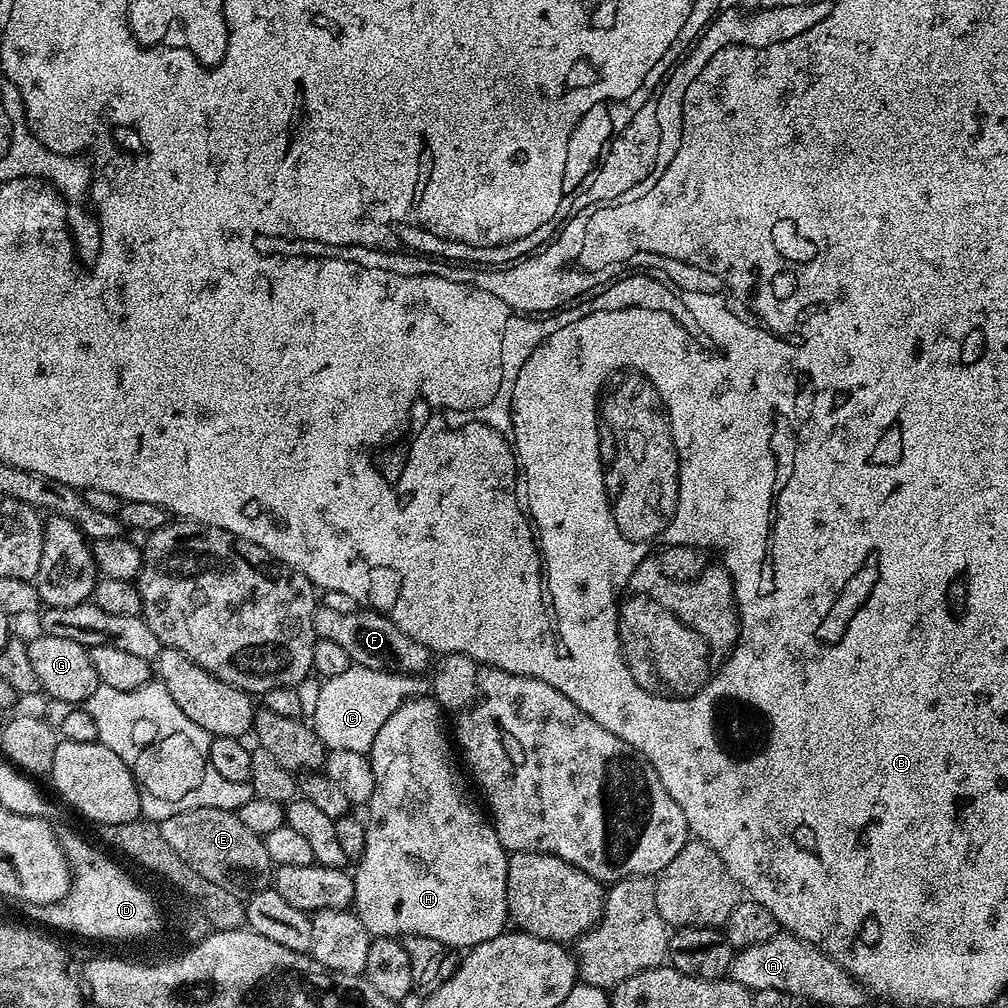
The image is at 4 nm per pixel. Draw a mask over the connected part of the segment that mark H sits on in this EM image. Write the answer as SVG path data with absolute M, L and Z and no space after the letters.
M418 696L405 700L402 706L398 706L398 710L394 710L394 714L390 714L390 718L386 718L382 730L378 730L378 734L372 743L370 759L374 770L374 778L376 779L376 789L366 805L366 811L368 811L364 829L366 846L364 847L364 853L358 858L357 864L360 865L357 866L356 872L354 871L354 898L352 904L356 916L362 922L362 926L366 926L369 937L394 936L403 938L405 936L421 936L422 938L434 938L434 942L442 942L446 947L453 950L467 950L476 944L490 942L490 938L500 935L509 923L506 874L508 873L510 853L502 846L496 829L486 819L485 813L483 811L480 813L476 809L476 804L472 801L467 786L464 785L465 773L462 771L461 765L458 763L457 753L454 751L454 744L450 739L449 729L446 727L445 713L435 699L428 697L427 700L424 696Z

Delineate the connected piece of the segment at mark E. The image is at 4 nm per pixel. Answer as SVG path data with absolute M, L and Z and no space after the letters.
M199 808L170 814L170 818L159 821L159 826L162 838L166 838L166 846L170 846L190 870L202 874L206 882L214 882L214 886L222 886L222 890L230 890L230 894L241 898L269 887L274 876L274 863L267 853L265 837L254 834L235 812Z

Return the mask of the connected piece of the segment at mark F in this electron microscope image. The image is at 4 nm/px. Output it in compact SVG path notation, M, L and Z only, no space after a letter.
M323 606L314 614L314 630L319 639L334 642L346 650L353 664L374 670L387 670L401 674L420 672L428 664L430 653L410 634L403 632L388 616L371 610L357 610L354 614L341 614Z

